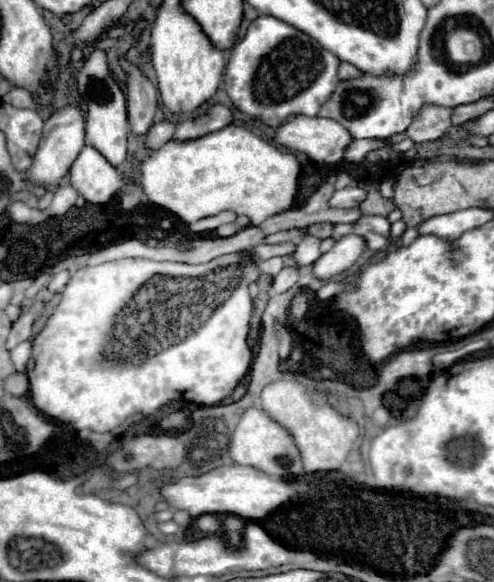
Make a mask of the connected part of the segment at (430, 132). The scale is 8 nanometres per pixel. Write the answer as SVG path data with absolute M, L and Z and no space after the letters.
M423 105L419 109L417 117L411 121L409 129L405 133L401 133L401 135L391 137L391 141L397 143L403 137L411 137L415 143L439 139L447 129L451 129L451 113L453 113L453 107Z

